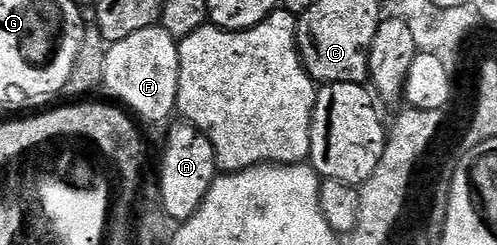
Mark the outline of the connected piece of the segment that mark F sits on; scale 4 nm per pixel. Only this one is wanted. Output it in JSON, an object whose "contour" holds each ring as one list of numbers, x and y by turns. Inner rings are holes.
{"contour":[[161,26,138,30,123,41,111,43,106,49,105,91,110,91,115,96,113,99,129,109,139,121,147,120,150,124,158,124,170,115,175,115,178,106,179,74,178,41]]}

